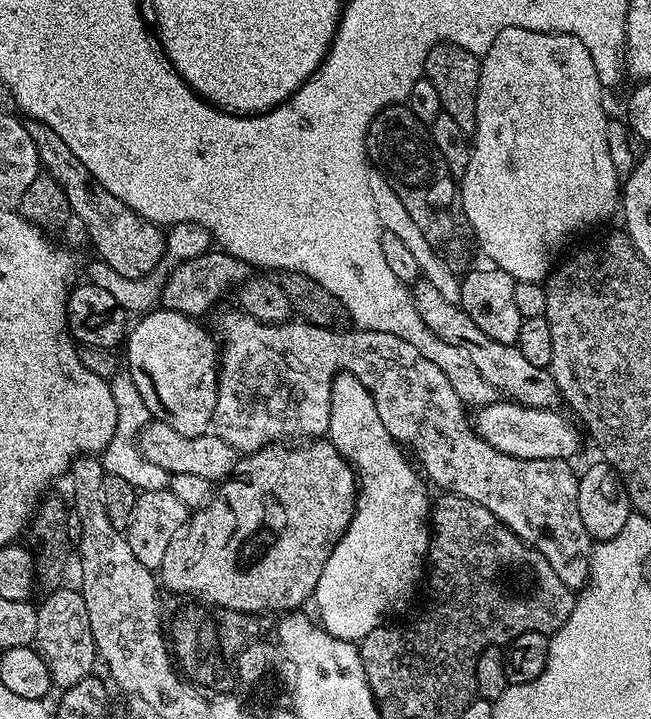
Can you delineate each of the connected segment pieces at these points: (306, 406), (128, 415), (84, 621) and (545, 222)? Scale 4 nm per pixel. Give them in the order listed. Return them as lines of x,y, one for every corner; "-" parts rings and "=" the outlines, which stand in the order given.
240,314
237,320
230,321
221,330
220,340
218,336
216,405
212,415
211,431
218,438
222,438
222,442
226,442
230,447
235,448
237,453
247,454
262,450
267,444
291,441
291,436
300,436
296,438
323,437
328,431
328,423
330,422
332,379
338,372
348,372
354,378
358,378
358,382
362,382
362,386
366,386
366,390
370,390
370,394
374,398
374,406
378,406
378,414
382,417
382,426
386,426
386,430
390,430
390,434
395,438
397,444
407,446
409,449
412,447
416,451
417,461
415,460
415,463
419,465
423,475
429,481
432,479
438,487
444,488
440,490
443,490
445,493
461,496
462,498
470,498
470,502
478,502
478,506
486,506
486,510
490,510
510,531
518,534
518,538
525,540
531,548
538,549
542,554
542,558
546,558
546,562
550,562
550,566
554,566
554,574
558,574
558,578
562,578
562,582
566,582
568,588
580,590
587,585
588,563
592,560
594,541
589,536
586,526
582,526
582,514
578,514
578,476
575,471
572,473
571,467
573,465
569,461
527,460
526,458
511,456
510,454
494,450
494,446
490,446
490,442
486,442
476,433
473,421
470,419
469,409
466,407
464,400
458,396
457,391
454,390
454,386
450,386
450,378
446,378
446,374
442,374
442,370
438,366
434,366
434,362
430,362
430,358
426,358
426,354
422,354
422,350
418,350
418,346
414,346
411,340
394,338
394,334
382,334
381,332
365,332
363,330
356,330
357,332
336,332
340,330
337,330
335,327
319,328
313,324
305,324
303,322
292,323
267,324
261,320
255,320
250,315
=
117,374
111,377
110,383
114,394
116,429
114,430
114,438
104,447
102,453
105,473
109,476
124,478
126,482
130,482
130,486
140,492
162,490
169,487
170,473
162,470
162,466
154,466
154,462
141,456
140,448
136,445
136,439
140,437
141,430
152,419
146,402
142,402
142,394
138,394
138,386
134,386
134,382
126,374
=
61,586
49,591
45,595
48,597
39,601
36,610
38,634
35,647
44,657
46,666
50,666
53,685
60,690
85,683
93,675
92,667
98,664
98,653
90,630
90,614
86,610
84,594
75,587
72,588
=
507,28
494,38
494,46
480,61
480,85
476,99
476,131
471,141
472,157
466,166
466,174
459,181
460,203
464,205
464,213
472,227
475,243
489,256
495,267
510,274
517,282
520,280
543,281
557,263
556,255
560,247
571,236
608,220
617,215
618,205
622,200
622,184
614,170
613,159
610,158
609,143
607,142
607,124
609,113
604,113
605,89
600,82
600,75
594,66
594,58
590,58
590,50
578,38
569,32
539,32
525,28

